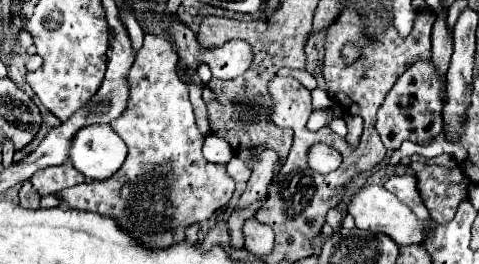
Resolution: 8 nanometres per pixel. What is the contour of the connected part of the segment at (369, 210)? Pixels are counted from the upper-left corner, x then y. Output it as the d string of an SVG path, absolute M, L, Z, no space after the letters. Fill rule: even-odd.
M365 185L351 197L351 203L347 207L347 213L355 219L355 225L359 229L367 229L373 233L385 233L389 235L397 245L411 245L411 243L423 243L427 235L427 227L415 219L415 215L397 199L393 193L389 193L381 185Z

